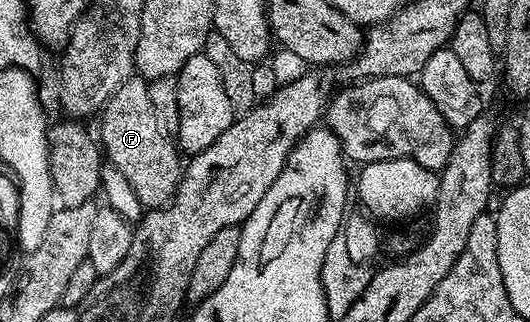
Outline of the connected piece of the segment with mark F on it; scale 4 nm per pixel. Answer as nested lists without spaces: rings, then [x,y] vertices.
[[[140,75],[127,78],[107,99],[100,117],[99,144],[108,164],[123,174],[146,210],[168,205],[181,181],[183,157],[178,146],[161,134],[159,123],[155,123],[155,110],[151,108],[151,98],[147,95],[146,78]]]

